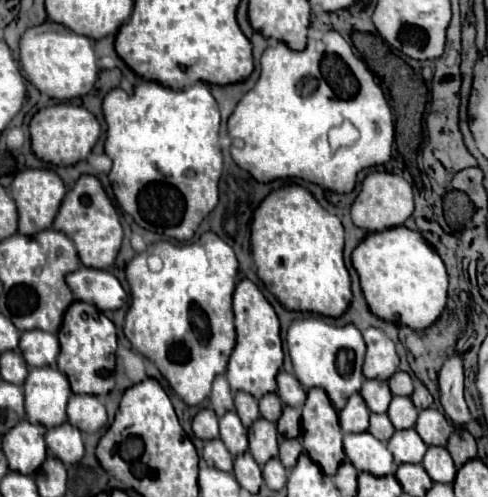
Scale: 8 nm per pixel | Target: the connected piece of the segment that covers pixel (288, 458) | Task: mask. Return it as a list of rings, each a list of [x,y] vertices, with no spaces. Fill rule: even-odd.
[[[283,438],[281,444],[279,444],[279,456],[277,458],[283,462],[283,466],[287,470],[291,470],[301,452],[303,452],[303,446],[301,446],[301,442],[297,438]]]

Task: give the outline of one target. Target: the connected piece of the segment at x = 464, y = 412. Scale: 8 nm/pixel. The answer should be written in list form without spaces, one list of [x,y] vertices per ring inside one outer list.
[[[457,354],[451,356],[439,372],[439,398],[445,414],[453,422],[465,424],[471,420],[469,408],[463,398],[463,364],[461,356]]]

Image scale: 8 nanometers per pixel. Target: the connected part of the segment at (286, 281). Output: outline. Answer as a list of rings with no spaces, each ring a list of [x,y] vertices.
[[[297,184],[273,190],[255,210],[251,224],[251,252],[257,266],[257,276],[265,288],[289,310],[317,312],[323,316],[341,316],[351,302],[349,272],[343,264],[343,226],[341,220],[329,214],[313,194]]]

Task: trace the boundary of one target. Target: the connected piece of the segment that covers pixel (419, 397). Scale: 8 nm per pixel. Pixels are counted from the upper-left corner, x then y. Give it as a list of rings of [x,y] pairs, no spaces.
[[[417,384],[417,386],[415,386],[415,392],[411,394],[411,400],[413,400],[413,404],[415,404],[415,408],[417,408],[417,410],[429,408],[429,406],[431,406],[431,402],[433,402],[433,398],[431,398],[429,390],[427,390],[423,384]]]

